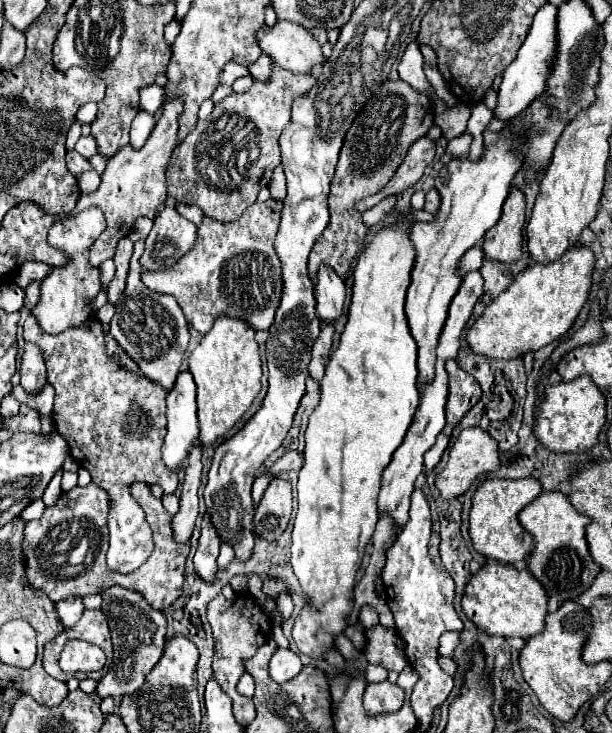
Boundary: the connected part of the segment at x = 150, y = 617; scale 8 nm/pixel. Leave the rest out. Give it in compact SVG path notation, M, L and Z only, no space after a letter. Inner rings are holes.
M111 587L101 593L103 597L103 613L109 617L109 629L113 637L113 663L109 665L107 675L97 685L97 695L101 699L105 697L123 697L135 693L143 683L145 677L153 671L157 661L163 655L165 647L165 629L167 619L161 611L153 609L143 595L123 589L123 587Z

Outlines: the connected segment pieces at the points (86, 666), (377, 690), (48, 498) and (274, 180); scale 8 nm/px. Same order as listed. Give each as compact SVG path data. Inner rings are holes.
M69 639L63 647L63 671L99 671L105 665L105 653L87 641Z
M383 681L383 683L367 683L363 705L369 715L385 715L397 713L403 707L405 693L399 685Z
M61 473L53 475L53 481L47 485L42 500L47 507L53 506L61 497Z
M277 165L273 169L269 191L271 191L271 197L273 199L283 199L285 197L285 173L283 173L283 167L281 165Z

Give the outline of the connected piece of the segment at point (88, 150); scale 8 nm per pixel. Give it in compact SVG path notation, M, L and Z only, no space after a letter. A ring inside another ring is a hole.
M81 137L79 141L77 141L77 145L75 145L75 151L77 153L81 153L83 157L93 157L93 155L97 155L97 141L95 141L95 137Z

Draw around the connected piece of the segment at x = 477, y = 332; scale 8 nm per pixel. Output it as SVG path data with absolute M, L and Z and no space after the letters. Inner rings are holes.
M583 245L569 247L553 263L535 263L533 267L527 267L497 299L493 299L469 329L469 347L493 359L513 359L561 339L589 297L593 271L595 255Z

